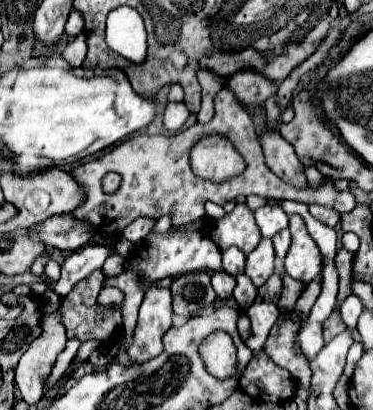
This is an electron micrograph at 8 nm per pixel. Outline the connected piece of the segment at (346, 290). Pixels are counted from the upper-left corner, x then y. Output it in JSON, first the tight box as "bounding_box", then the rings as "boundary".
{"bounding_box":[336,250,354,304],"boundary":[[[338,250],[336,254],[336,268],[340,272],[340,290],[338,290],[338,304],[342,304],[342,298],[346,298],[350,292],[350,272],[352,272],[352,258],[354,254],[346,250]]]}

